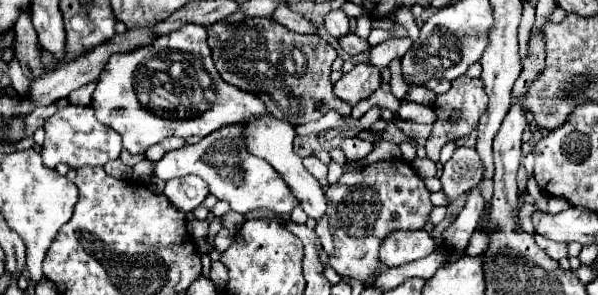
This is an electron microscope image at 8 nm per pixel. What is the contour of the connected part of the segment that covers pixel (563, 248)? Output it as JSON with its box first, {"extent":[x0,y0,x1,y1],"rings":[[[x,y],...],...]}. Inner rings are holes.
{"extent":[535,233,567,259],"rings":[[[535,233],[535,241],[537,241],[537,245],[549,255],[549,257],[553,257],[553,259],[563,259],[563,257],[567,257],[567,243],[557,243],[557,241],[551,241],[551,239],[545,239],[543,235],[539,235],[539,233]]]}

